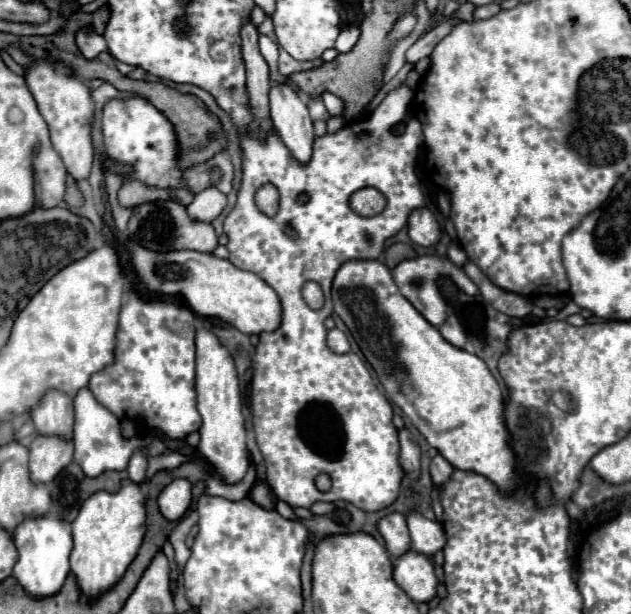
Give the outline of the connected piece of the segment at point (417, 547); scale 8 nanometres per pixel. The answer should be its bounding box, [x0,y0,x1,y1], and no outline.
[406,511,446,557]

